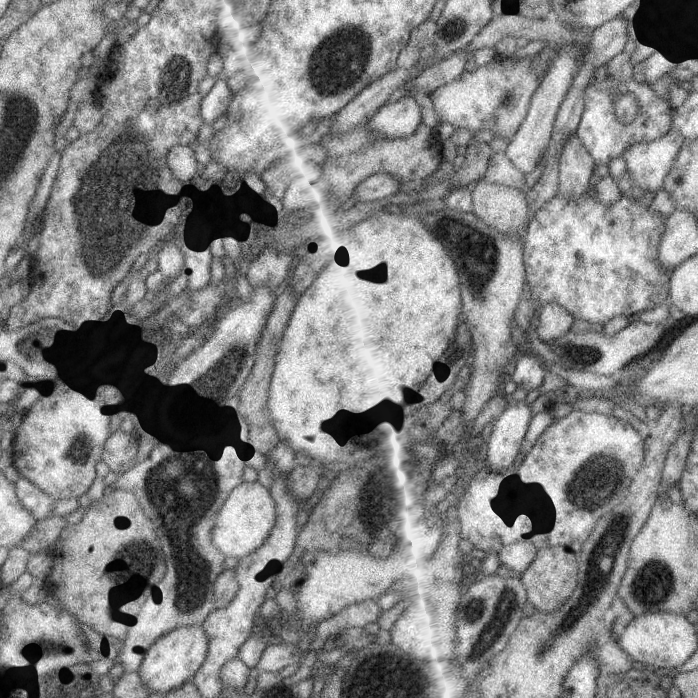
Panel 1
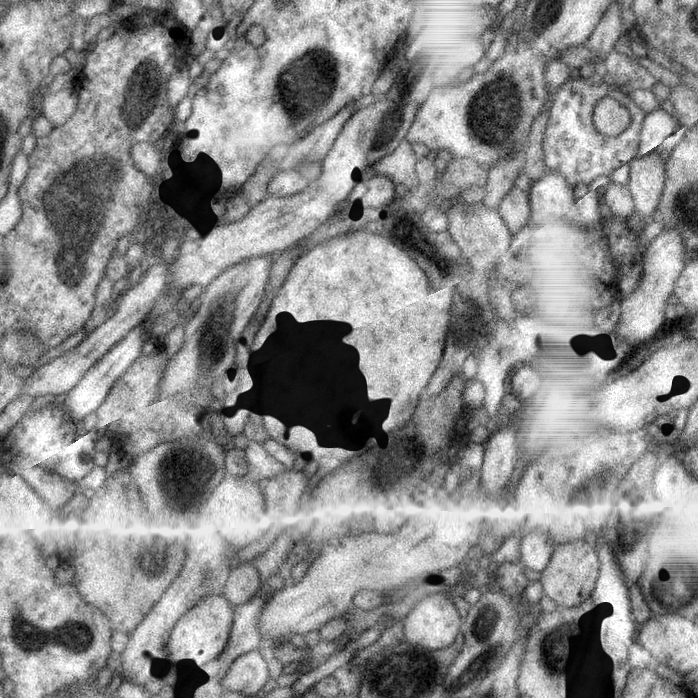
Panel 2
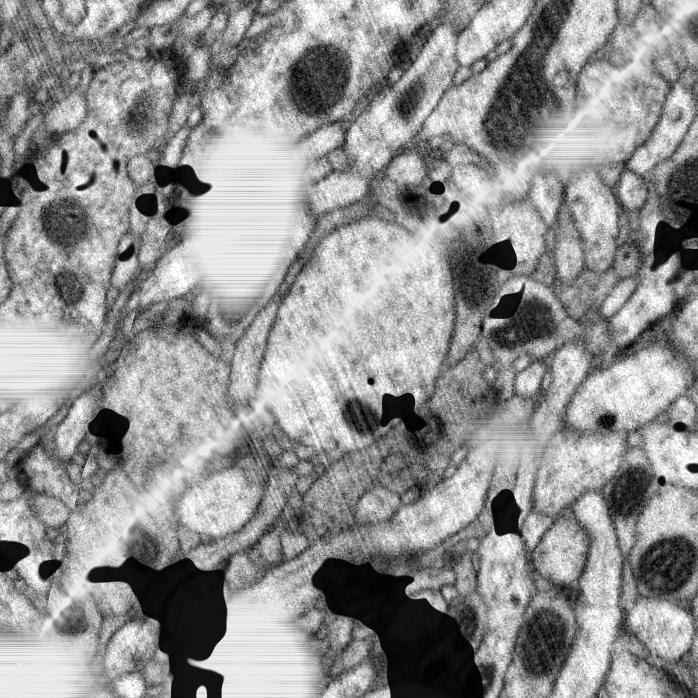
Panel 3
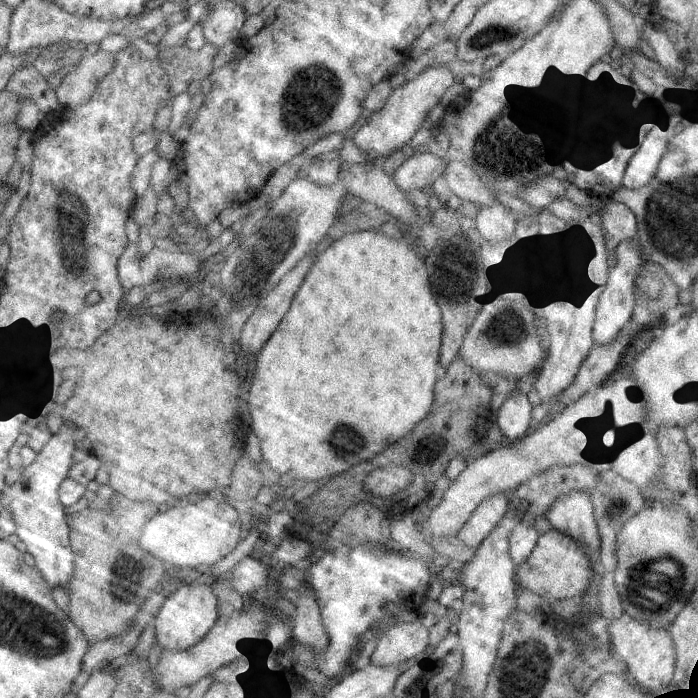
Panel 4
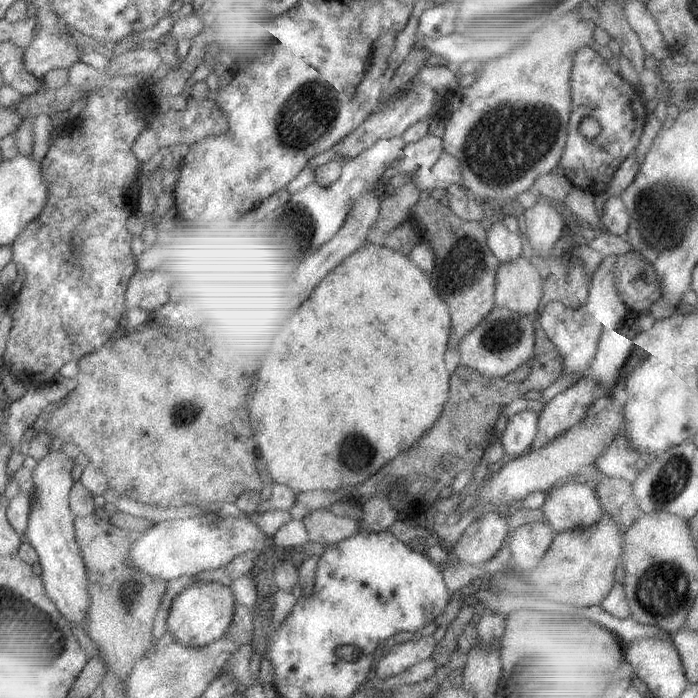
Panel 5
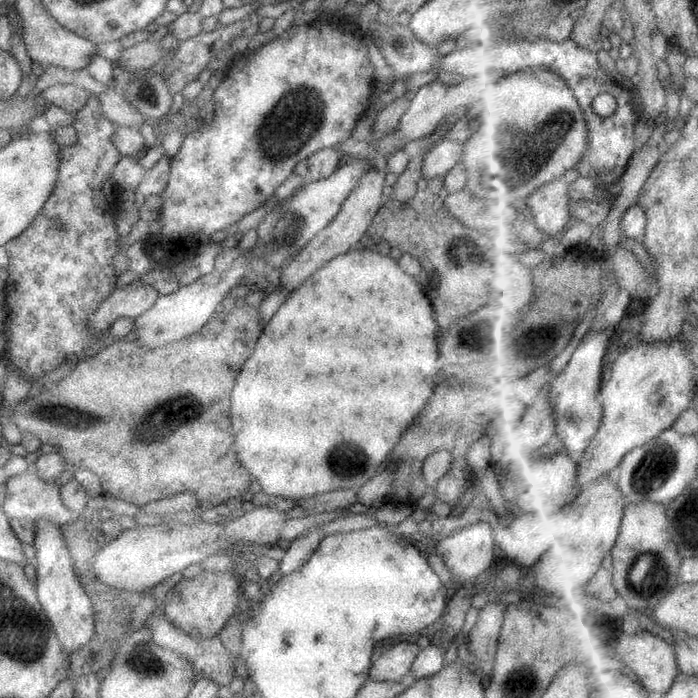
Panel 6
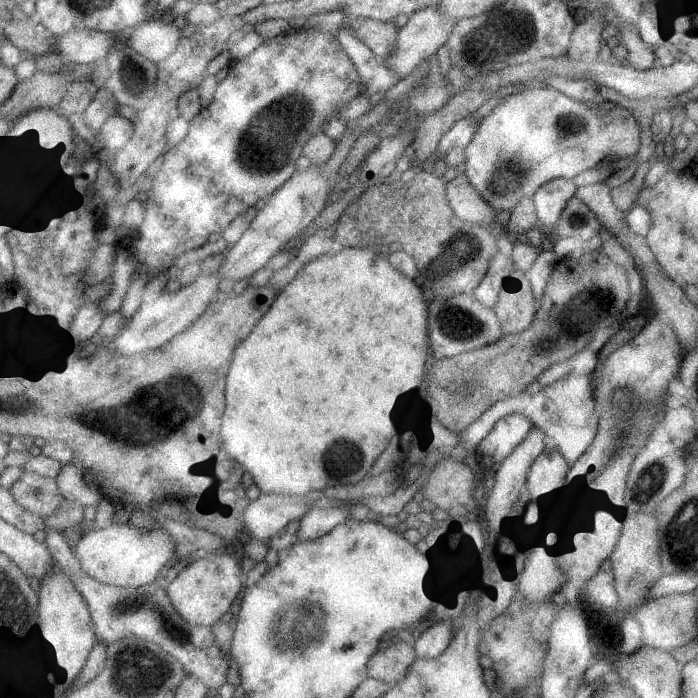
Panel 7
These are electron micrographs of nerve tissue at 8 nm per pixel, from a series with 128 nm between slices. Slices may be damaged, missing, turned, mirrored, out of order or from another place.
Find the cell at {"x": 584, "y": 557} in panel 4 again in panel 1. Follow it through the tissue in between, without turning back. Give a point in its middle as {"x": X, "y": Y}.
{"x": 550, "y": 581}

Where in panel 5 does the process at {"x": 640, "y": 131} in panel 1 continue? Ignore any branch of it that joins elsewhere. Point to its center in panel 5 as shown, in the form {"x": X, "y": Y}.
{"x": 597, "y": 93}

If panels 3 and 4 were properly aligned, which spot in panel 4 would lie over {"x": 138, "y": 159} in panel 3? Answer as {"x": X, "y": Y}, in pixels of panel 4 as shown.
{"x": 151, "y": 137}

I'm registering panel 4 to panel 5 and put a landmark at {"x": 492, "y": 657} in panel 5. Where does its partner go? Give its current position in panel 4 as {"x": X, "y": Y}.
{"x": 483, "y": 649}

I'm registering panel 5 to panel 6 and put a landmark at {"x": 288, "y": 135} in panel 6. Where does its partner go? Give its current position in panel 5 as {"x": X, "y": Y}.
{"x": 296, "y": 136}

